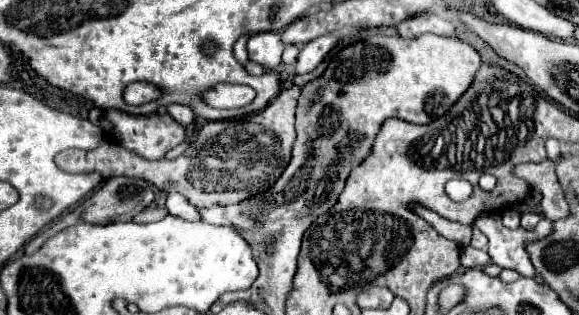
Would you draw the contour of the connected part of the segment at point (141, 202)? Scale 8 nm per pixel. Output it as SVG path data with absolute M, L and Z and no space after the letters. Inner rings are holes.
M113 177L103 182L99 190L95 190L95 194L91 194L89 198L85 198L77 208L73 208L71 212L67 212L65 216L61 216L55 224L51 224L47 230L39 232L29 244L27 244L27 254L35 254L51 236L55 236L57 232L73 226L73 224L111 224L111 222L129 222L133 216L135 222L139 224L147 224L153 220L161 220L165 214L169 214L169 210L165 206L157 206L153 204L153 190L151 184L145 180L137 180L137 178L129 177ZM149 206L149 208L147 208ZM143 210L143 212L139 212ZM137 214L137 216L135 216Z

